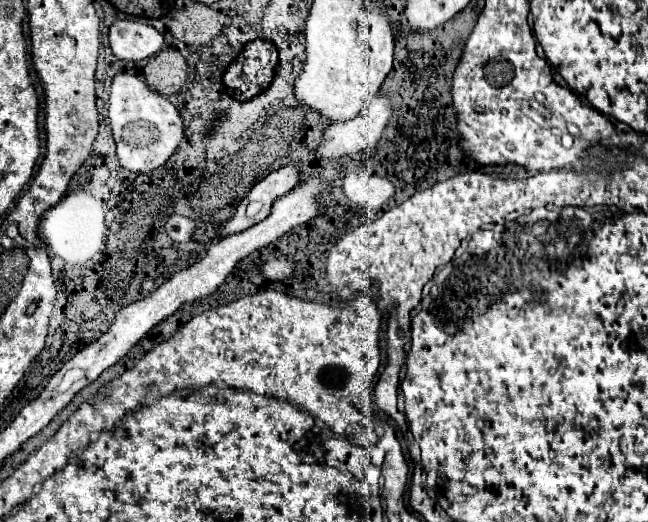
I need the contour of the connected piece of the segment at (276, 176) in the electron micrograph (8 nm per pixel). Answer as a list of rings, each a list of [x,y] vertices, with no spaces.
[[[290,162],[280,170],[270,172],[264,180],[260,180],[250,194],[238,204],[236,214],[218,230],[218,236],[228,236],[242,232],[258,222],[262,222],[270,214],[270,206],[278,196],[284,196],[300,182],[300,164]]]

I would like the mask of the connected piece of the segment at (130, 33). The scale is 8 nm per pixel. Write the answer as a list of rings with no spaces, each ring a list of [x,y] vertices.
[[[118,18],[110,26],[110,48],[114,56],[120,60],[140,62],[160,52],[162,46],[164,34],[150,24]]]

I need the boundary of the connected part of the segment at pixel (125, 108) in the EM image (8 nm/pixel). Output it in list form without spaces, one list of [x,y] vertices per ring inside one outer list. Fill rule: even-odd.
[[[122,72],[114,78],[108,100],[108,118],[114,132],[120,166],[130,172],[146,174],[164,166],[184,140],[184,124],[174,104],[152,92],[148,84],[134,74]]]

